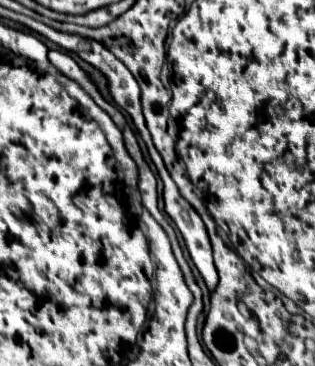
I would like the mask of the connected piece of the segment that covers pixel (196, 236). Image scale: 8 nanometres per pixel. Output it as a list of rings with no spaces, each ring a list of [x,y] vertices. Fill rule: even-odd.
[[[156,167],[162,183],[164,183],[164,209],[170,215],[170,219],[176,223],[178,231],[184,237],[184,243],[190,251],[190,257],[194,261],[194,265],[198,267],[198,271],[202,273],[206,285],[210,291],[216,289],[218,285],[218,273],[212,261],[212,247],[210,247],[210,239],[208,239],[208,231],[204,221],[200,219],[200,215],[194,211],[194,207],[180,195],[176,183],[172,181],[172,177],[168,175],[166,167]]]

